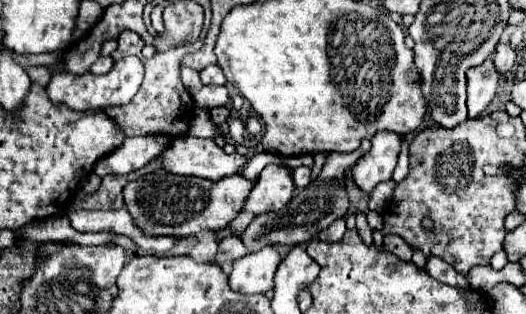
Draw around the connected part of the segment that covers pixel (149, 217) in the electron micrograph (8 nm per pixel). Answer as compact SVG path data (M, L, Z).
M153 171L133 183L127 183L123 195L133 221L143 233L189 237L203 229L225 229L241 213L253 185L253 181L239 173L223 177L221 181L205 181L199 177L171 177L169 173Z

